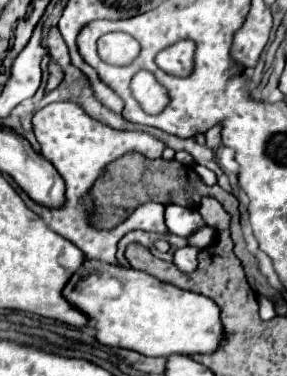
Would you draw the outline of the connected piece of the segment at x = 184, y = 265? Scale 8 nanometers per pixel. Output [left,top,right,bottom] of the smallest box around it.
[174,245,200,273]

